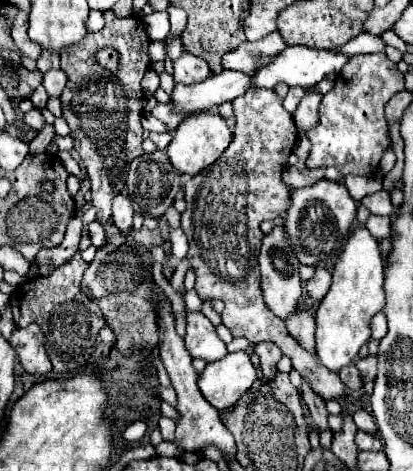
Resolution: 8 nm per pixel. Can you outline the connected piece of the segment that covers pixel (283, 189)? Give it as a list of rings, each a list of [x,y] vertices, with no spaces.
[[[249,87],[245,95],[233,101],[237,123],[231,145],[211,167],[205,167],[185,183],[187,209],[181,217],[181,227],[189,239],[187,261],[197,275],[195,289],[199,297],[221,299],[225,303],[221,319],[233,337],[245,337],[253,345],[273,341],[281,347],[283,355],[293,361],[293,369],[297,369],[323,399],[335,399],[345,395],[345,385],[339,375],[327,371],[319,359],[305,353],[305,349],[291,339],[285,323],[267,309],[259,287],[257,255],[263,239],[259,225],[265,219],[275,219],[285,213],[291,193],[291,187],[283,185],[281,173],[297,141],[297,129],[281,103],[283,99],[273,89],[263,87]]]

